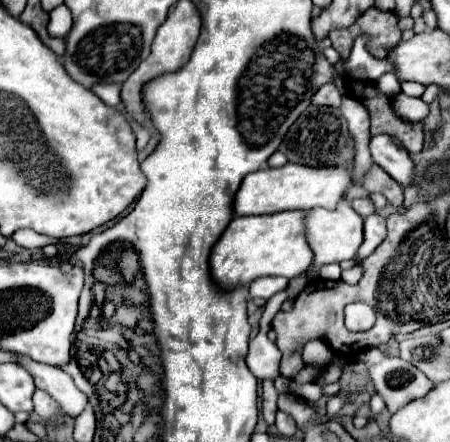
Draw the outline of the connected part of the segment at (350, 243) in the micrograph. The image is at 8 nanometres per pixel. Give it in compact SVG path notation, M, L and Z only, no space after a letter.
M341 200L335 210L325 210L325 208L307 210L303 224L305 224L307 244L313 250L315 268L321 268L331 262L343 262L337 258L345 258L345 260L355 258L355 252L363 242L363 218L351 208L351 204L347 200Z

